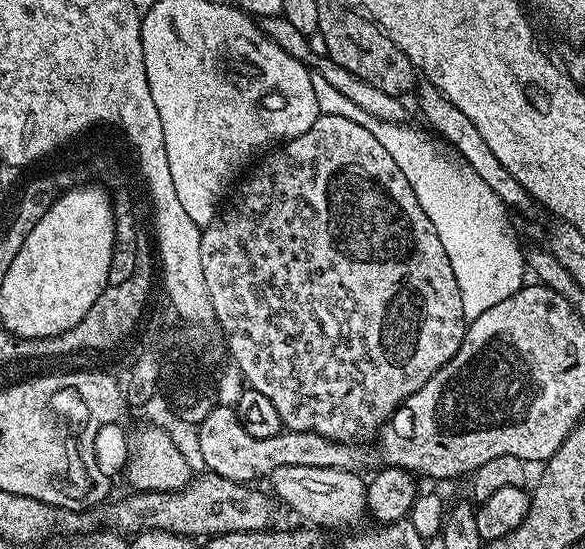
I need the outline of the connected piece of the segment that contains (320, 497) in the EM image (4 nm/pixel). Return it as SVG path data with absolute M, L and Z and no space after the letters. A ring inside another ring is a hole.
M281 466L269 477L269 484L275 487L274 495L280 501L284 500L297 515L300 521L320 529L343 528L346 524L355 524L367 512L367 484L364 477L358 472L346 472L345 470L333 470L321 466Z

